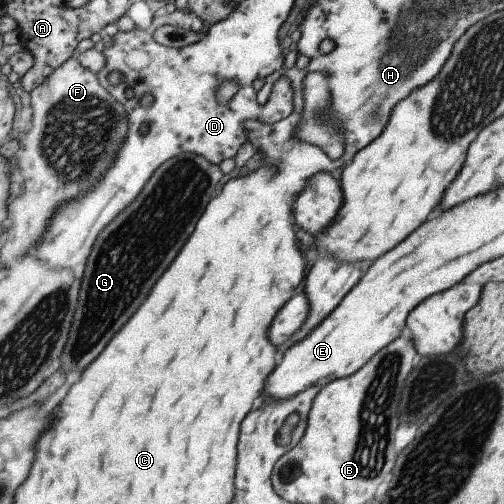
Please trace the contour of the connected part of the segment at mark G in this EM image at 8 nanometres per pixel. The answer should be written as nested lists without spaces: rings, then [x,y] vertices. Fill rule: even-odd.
[[[183,153],[153,172],[139,196],[105,225],[86,258],[79,298],[62,353],[61,372],[83,370],[145,300],[147,292],[171,264],[207,202],[215,196],[221,172],[201,155]],[[149,238],[149,246],[141,246]]]

